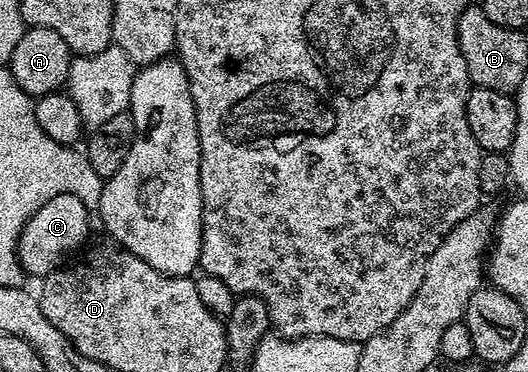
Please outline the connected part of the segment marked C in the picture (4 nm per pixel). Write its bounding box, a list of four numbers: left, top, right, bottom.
[17,195,91,279]

